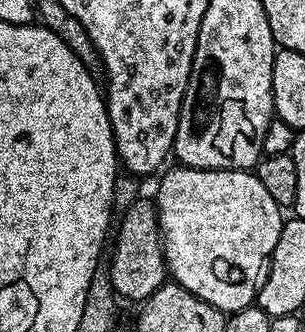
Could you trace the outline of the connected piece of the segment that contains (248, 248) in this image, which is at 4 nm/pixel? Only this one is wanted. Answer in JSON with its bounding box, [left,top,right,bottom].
[155,167,283,315]

